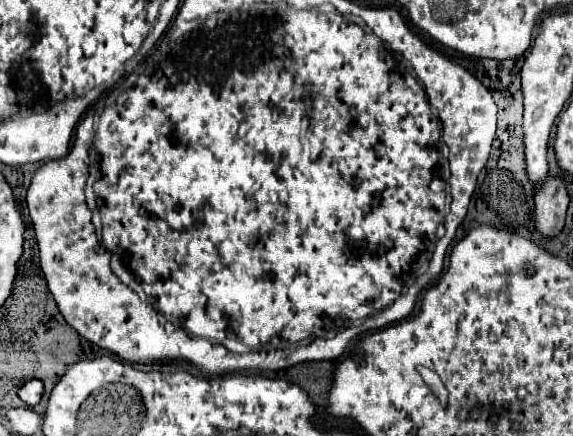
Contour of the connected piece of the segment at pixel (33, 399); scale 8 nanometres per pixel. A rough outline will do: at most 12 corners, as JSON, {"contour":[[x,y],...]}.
{"contour":[[38,378],[28,380],[18,396],[36,406],[44,394],[44,384]]}

